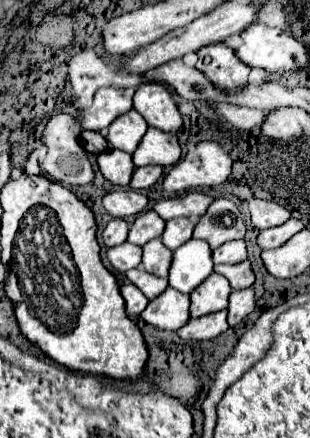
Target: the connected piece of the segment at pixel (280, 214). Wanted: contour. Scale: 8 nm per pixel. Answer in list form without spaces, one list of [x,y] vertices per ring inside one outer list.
[[[256,198],[250,200],[250,214],[252,214],[252,224],[258,230],[280,226],[290,218],[290,212],[284,206],[268,200],[256,200]]]

